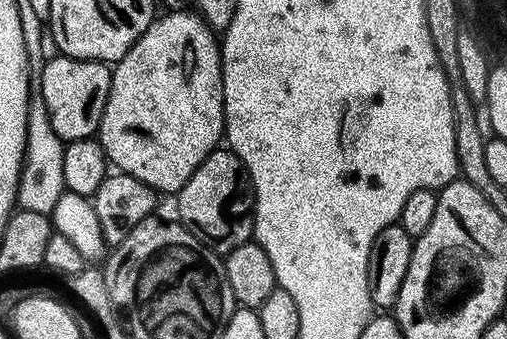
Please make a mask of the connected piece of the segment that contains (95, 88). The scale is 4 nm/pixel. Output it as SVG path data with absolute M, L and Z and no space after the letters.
M56 55L53 61L43 62L44 70L40 73L39 100L44 102L46 111L50 117L50 127L60 136L60 140L67 143L70 141L87 141L97 136L100 120L106 107L108 92L112 86L112 69L103 61L79 61L73 57Z

